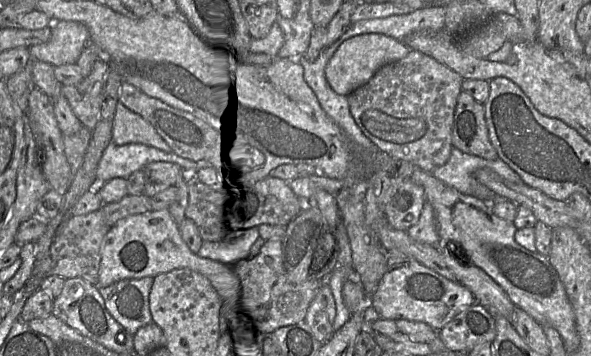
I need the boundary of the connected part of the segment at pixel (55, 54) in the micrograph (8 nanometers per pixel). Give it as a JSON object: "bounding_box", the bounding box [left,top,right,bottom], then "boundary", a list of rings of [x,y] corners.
{"bounding_box":[28,20,89,66],"boundary":[[[59,20],[50,25],[51,37],[46,43],[28,47],[31,61],[47,62],[53,66],[76,63],[89,41],[89,30],[80,22]]]}

